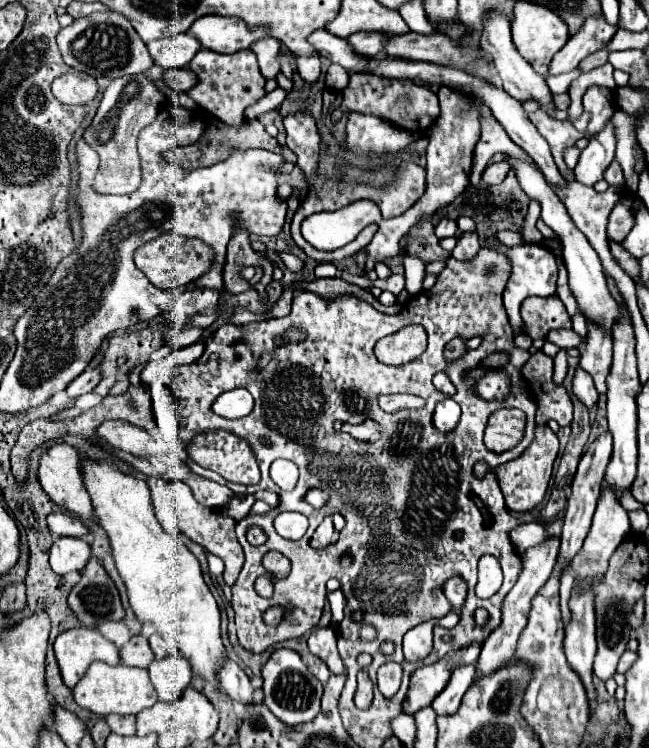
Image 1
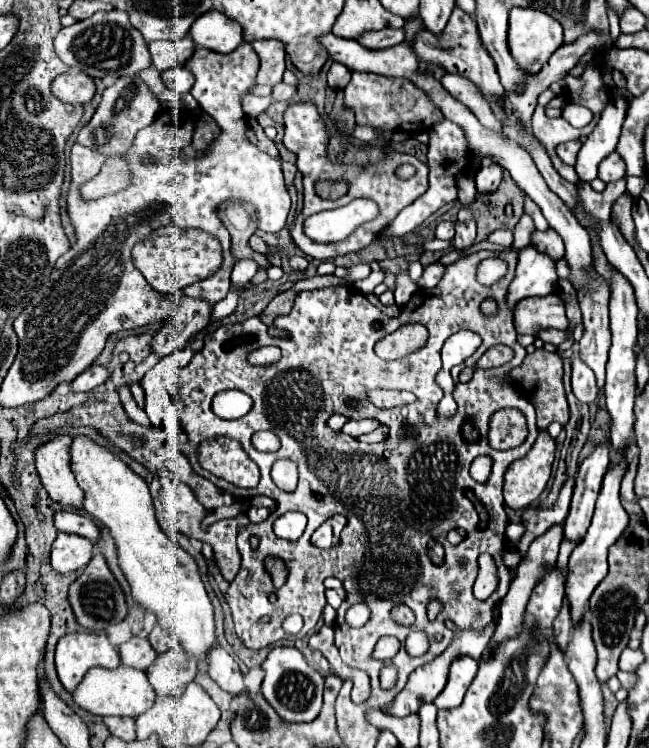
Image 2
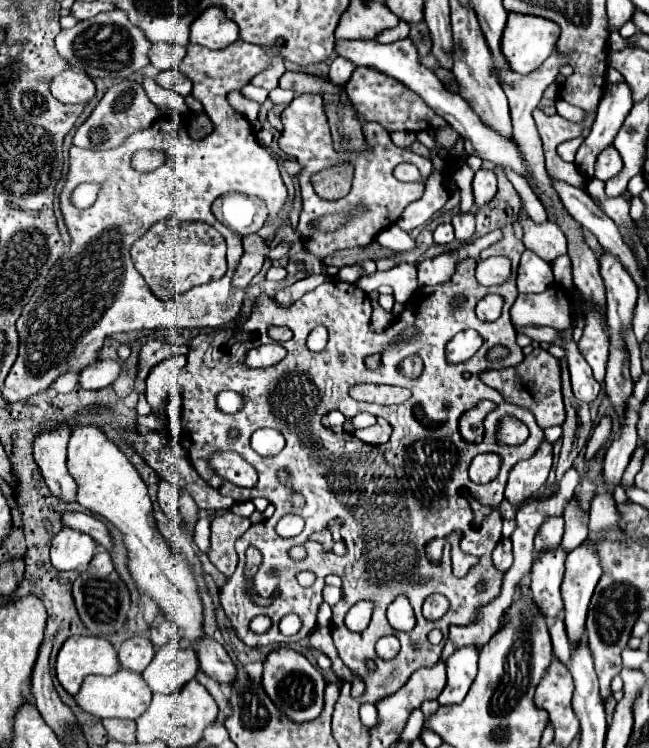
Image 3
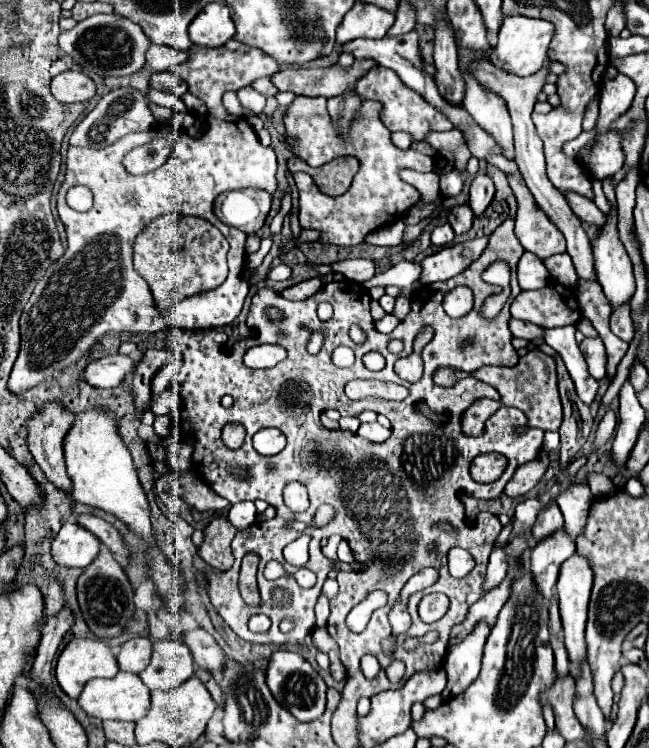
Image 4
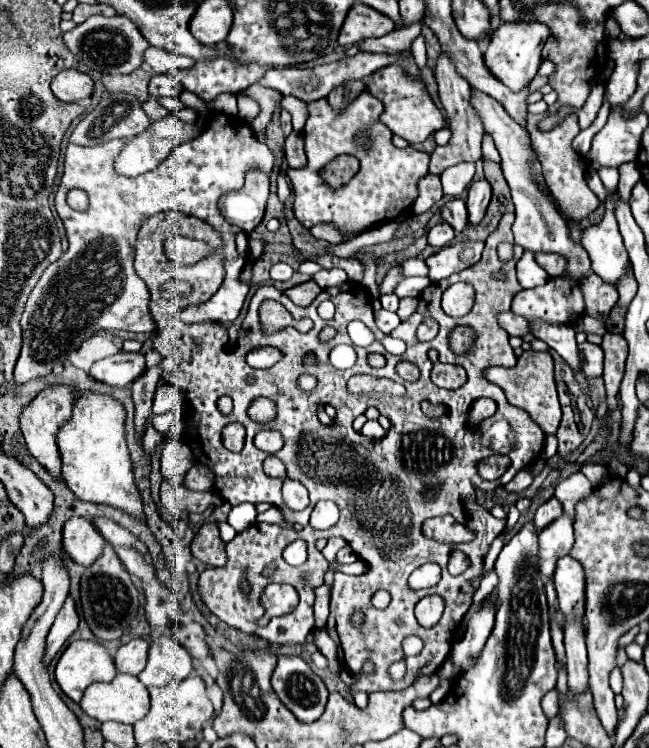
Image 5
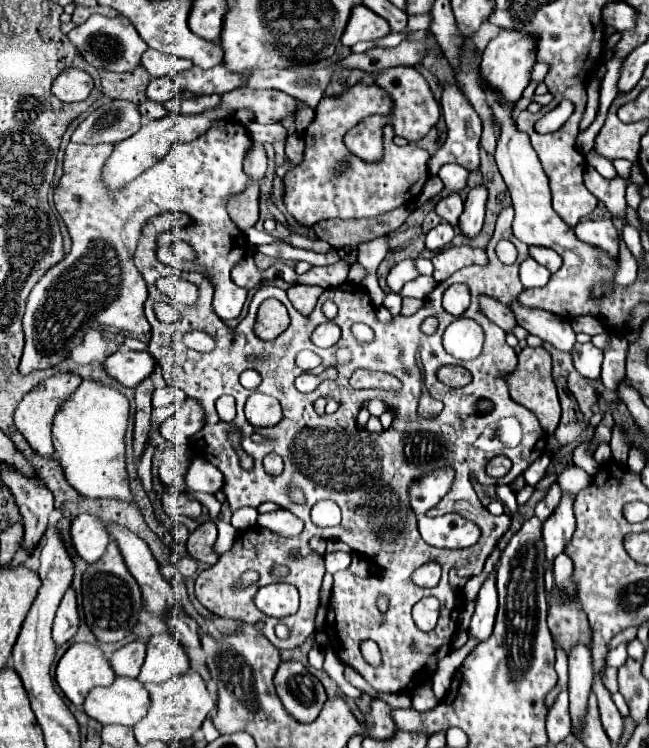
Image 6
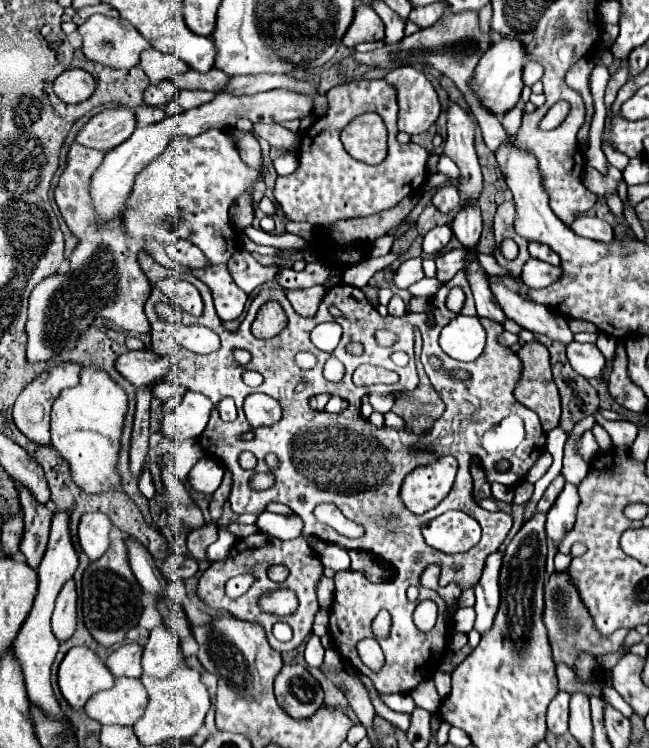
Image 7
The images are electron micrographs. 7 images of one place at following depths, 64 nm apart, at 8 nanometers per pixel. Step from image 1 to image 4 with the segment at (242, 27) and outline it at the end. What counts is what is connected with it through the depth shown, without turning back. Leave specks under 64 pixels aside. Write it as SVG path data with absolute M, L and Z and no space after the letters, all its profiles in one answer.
M206 4L206 8L192 20L190 24L190 40L198 46L218 48L232 40L236 34L236 26L230 18L230 10L226 4Z

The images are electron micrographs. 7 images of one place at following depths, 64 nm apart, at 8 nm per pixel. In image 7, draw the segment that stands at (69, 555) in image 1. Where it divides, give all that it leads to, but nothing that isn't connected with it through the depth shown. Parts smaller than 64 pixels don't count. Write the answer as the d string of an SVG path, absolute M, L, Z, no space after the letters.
M94 512L94 514L84 514L78 524L78 544L84 550L84 554L90 558L90 562L98 560L108 544L110 544L110 528L112 522L106 514Z

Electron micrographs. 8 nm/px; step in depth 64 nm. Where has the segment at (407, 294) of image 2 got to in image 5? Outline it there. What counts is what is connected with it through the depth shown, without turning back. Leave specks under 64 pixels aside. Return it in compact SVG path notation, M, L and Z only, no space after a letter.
M410 258L410 260L404 260L400 264L402 268L402 276L404 278L412 278L412 276L426 276L428 268L426 268L426 262L420 260L420 258Z

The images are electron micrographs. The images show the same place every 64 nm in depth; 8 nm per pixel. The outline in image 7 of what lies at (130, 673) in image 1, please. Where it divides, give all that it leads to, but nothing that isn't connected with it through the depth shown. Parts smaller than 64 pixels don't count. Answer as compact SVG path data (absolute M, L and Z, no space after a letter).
M116 678L110 690L90 696L84 710L100 724L134 726L144 714L146 704L146 688L138 678Z

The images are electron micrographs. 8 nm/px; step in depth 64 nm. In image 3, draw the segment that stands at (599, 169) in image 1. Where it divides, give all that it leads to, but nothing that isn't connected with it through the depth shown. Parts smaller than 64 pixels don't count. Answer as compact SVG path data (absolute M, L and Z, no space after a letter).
M608 84L606 92L602 96L602 102L598 106L596 122L588 134L588 138L582 142L576 154L576 166L582 170L584 176L594 176L594 164L596 156L614 144L614 138L618 130L624 124L624 118L628 116L632 108L632 92L628 84Z

